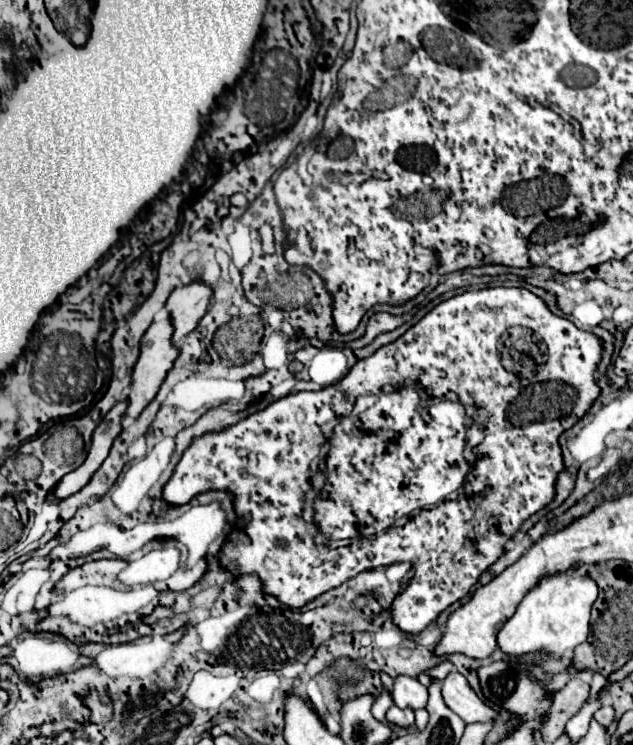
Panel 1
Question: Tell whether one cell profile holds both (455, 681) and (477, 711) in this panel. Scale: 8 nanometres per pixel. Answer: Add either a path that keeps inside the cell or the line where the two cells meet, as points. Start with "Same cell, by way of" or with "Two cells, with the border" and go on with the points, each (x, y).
Same cell, by way of (467, 696)

